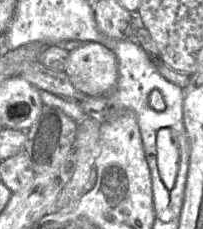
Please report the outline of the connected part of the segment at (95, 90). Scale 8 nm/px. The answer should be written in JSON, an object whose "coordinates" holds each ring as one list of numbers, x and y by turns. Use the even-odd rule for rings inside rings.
{"coordinates":[[96,42,83,43,69,53,65,73,80,92,105,97,118,80,118,62,113,51]]}

